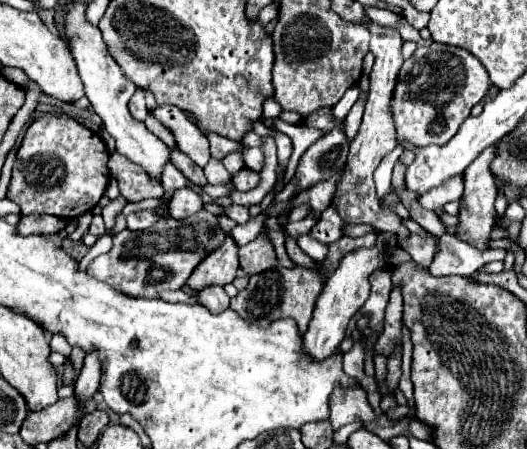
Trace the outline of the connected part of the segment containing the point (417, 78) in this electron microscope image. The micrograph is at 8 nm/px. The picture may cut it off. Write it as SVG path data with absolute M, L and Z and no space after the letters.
M442 43L418 47L416 53L404 61L394 87L394 97L390 101L396 143L410 143L414 147L444 145L470 115L470 109L482 101L490 85L486 69L466 49Z

